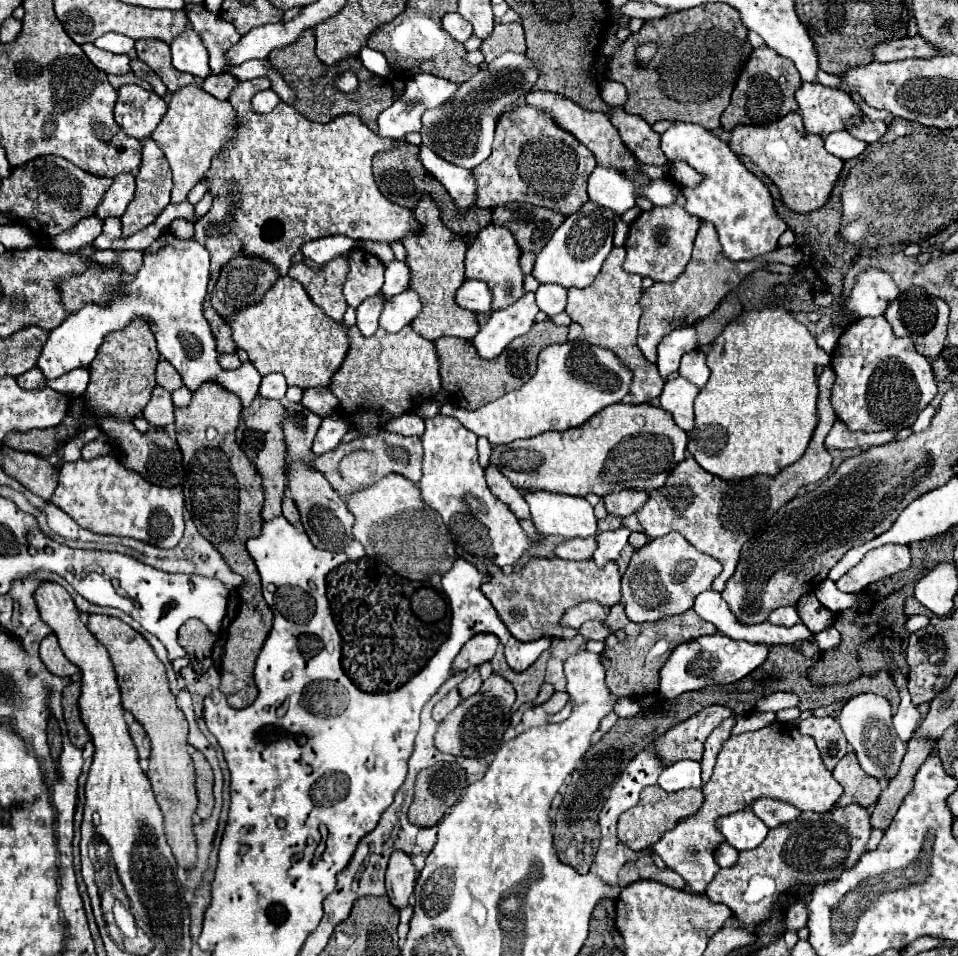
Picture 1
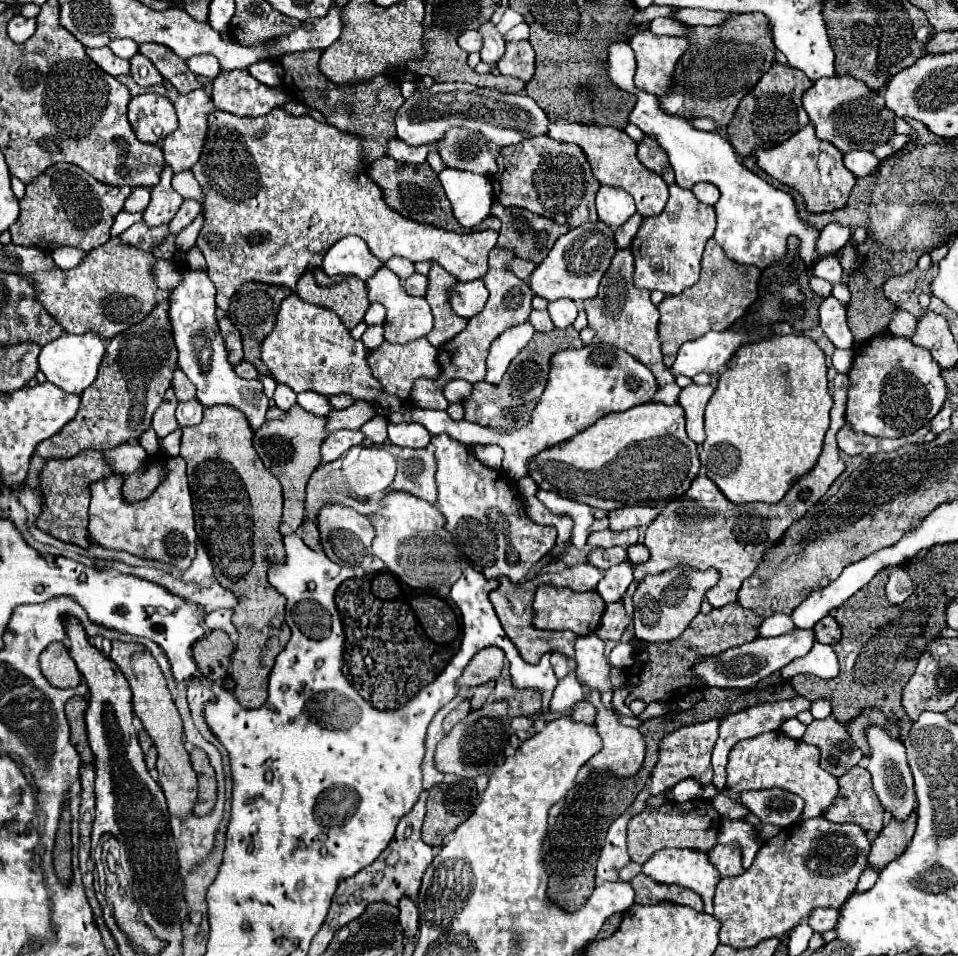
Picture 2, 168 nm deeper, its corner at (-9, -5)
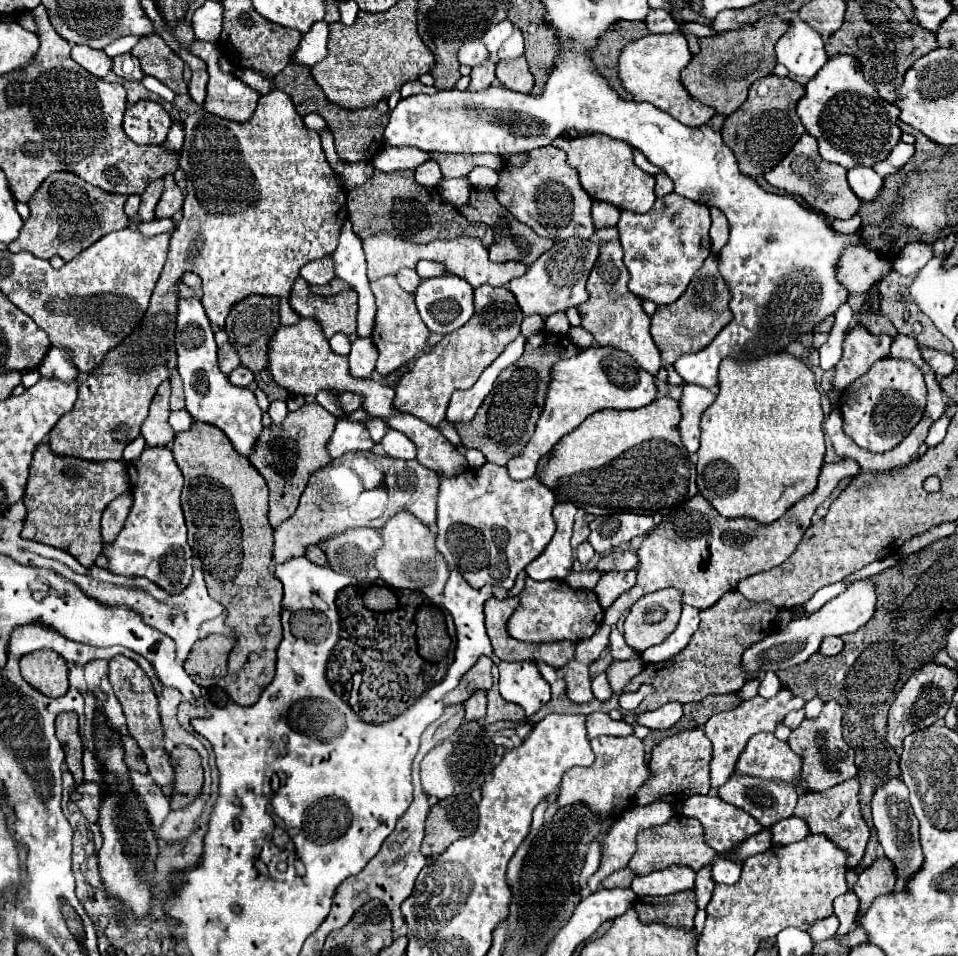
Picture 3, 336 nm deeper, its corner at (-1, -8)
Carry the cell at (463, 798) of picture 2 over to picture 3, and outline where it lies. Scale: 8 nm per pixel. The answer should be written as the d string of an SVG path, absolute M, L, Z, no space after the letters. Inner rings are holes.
M451 796L439 800L427 814L421 852L441 854L453 840L469 836L477 828L477 804L471 796Z

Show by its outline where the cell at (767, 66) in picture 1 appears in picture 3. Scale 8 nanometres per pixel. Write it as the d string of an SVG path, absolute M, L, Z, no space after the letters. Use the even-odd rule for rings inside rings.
M769 74L761 80L757 80L749 88L749 98L743 102L743 106L733 112L733 116L725 118L723 124L723 142L733 150L739 170L747 176L765 174L769 168L777 166L779 160L793 148L793 144L803 136L805 128L795 112L797 100L805 94L805 88L791 80L781 78L775 74Z

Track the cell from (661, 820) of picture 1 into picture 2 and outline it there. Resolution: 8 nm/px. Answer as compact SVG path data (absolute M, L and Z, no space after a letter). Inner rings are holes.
M693 799L687 803L675 803L667 801L659 809L645 809L639 815L631 817L627 827L627 843L629 843L629 857L631 861L643 865L653 857L657 851L665 847L677 847L677 849L697 849L707 853L717 845L717 833L721 827L721 817L713 809L713 805L705 799Z

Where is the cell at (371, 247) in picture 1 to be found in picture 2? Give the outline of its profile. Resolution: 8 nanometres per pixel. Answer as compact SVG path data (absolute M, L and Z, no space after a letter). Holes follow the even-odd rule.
M393 257L393 259L389 259L385 265L387 265L391 271L395 271L399 277L403 277L403 279L407 279L409 275L415 273L413 263L411 263L411 261L405 261L405 259L401 259L401 257Z

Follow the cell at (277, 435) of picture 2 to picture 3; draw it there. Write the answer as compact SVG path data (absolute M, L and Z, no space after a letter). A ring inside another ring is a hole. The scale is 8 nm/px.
M313 402L295 412L289 412L281 426L265 428L259 436L249 460L269 486L269 524L273 528L293 516L309 474L331 462L327 454L327 442L333 434L335 422L337 418L333 414L329 414L321 404Z

